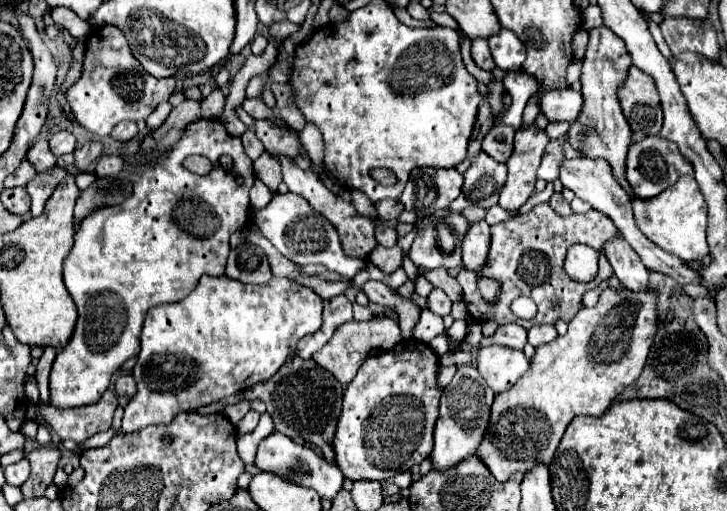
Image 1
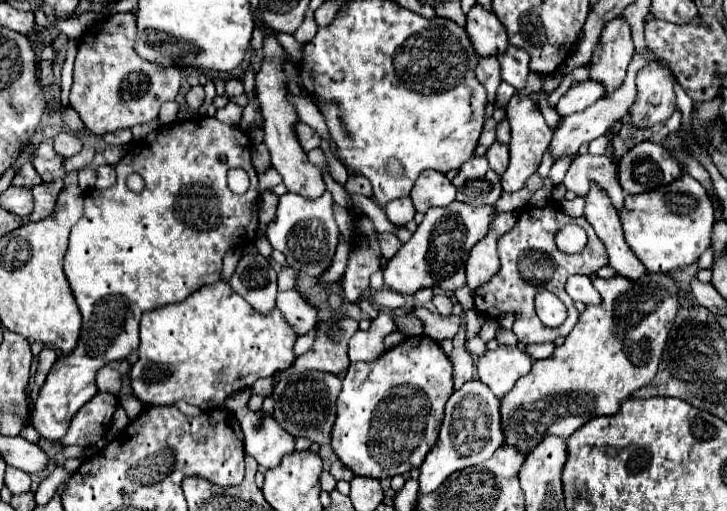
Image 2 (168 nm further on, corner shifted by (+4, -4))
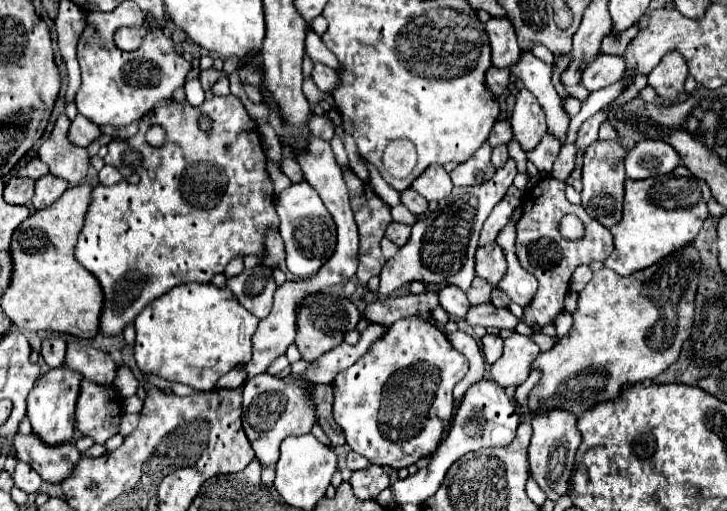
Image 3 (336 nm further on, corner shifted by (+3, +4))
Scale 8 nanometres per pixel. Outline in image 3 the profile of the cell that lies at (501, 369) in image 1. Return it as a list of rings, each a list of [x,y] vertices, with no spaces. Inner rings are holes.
[[[514,333],[504,341],[504,355],[490,369],[492,379],[500,387],[522,385],[528,379],[532,371],[532,361],[538,355],[540,355],[540,347],[530,337]]]

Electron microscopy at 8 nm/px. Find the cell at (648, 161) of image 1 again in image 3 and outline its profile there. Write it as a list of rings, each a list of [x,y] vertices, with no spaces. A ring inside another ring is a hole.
[[[640,141],[626,155],[624,163],[630,179],[648,179],[670,173],[680,163],[680,157],[664,141]]]

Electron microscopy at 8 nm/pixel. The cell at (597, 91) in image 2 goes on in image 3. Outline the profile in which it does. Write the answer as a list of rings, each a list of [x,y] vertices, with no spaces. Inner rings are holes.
[[[598,55],[594,63],[590,63],[582,73],[582,85],[590,91],[598,91],[622,79],[626,69],[626,61],[618,55]]]

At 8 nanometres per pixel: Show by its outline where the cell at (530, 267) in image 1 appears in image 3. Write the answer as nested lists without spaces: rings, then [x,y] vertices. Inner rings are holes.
[[[544,177],[538,185],[534,185],[526,193],[524,203],[522,203],[522,217],[516,227],[516,231],[518,231],[516,253],[520,257],[520,265],[526,271],[530,271],[540,283],[530,309],[524,311],[524,321],[528,325],[532,325],[534,329],[554,323],[556,315],[560,311],[564,311],[564,297],[568,293],[568,283],[570,283],[574,269],[578,265],[590,265],[592,261],[604,261],[614,249],[612,233],[604,225],[600,225],[596,219],[592,219],[582,209],[582,205],[572,205],[566,199],[564,189],[566,189],[564,181],[554,179],[554,177]],[[568,213],[580,215],[580,219],[584,221],[584,237],[582,239],[570,241],[560,235],[560,231],[558,231],[560,219]]]

